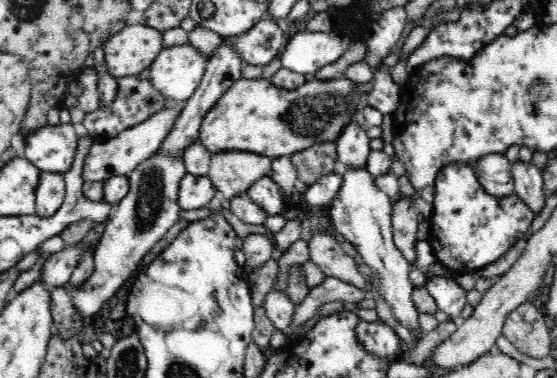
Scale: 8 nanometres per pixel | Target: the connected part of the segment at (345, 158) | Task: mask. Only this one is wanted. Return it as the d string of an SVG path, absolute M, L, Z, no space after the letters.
M355 120L343 127L335 143L337 146L337 159L346 164L348 169L362 169L368 163L370 154L370 137L367 129L362 128Z

